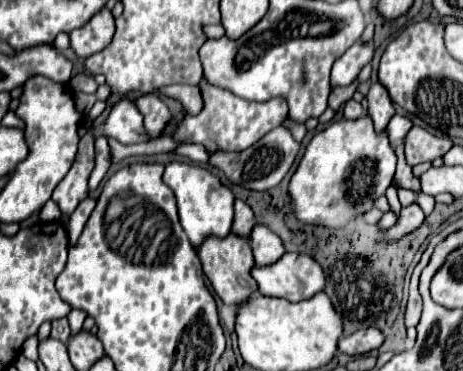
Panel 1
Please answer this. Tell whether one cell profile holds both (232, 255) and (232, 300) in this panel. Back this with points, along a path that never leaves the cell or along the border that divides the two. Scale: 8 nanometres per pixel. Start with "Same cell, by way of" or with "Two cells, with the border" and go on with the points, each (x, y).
Same cell, by way of (232, 277)

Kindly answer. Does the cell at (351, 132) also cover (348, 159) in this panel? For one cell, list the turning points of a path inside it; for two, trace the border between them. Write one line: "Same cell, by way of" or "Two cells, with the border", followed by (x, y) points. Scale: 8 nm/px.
Same cell, by way of (352, 158)

